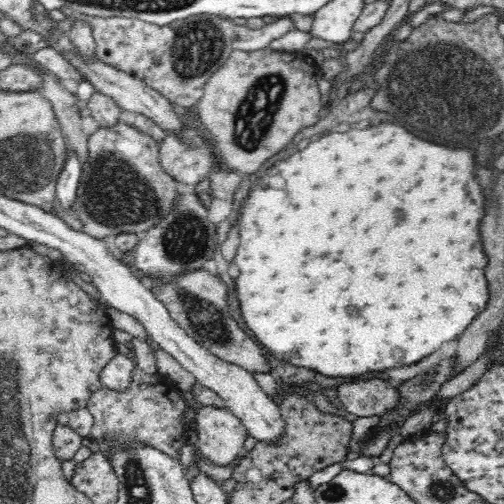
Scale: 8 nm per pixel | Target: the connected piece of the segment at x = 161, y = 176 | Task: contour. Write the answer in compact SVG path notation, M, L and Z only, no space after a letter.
M119 120L107 127L99 126L98 130L94 130L94 134L90 134L87 138L88 158L82 163L81 179L74 200L75 212L84 232L99 239L109 235L116 236L121 232L142 234L169 211L181 187L162 168L158 149L159 143L156 139L138 130L134 125L128 126Z

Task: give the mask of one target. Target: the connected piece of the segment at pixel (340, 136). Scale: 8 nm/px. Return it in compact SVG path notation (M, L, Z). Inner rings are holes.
M380 124L366 130L332 132L312 142L306 150L300 150L284 160L278 160L274 164L274 170L272 168L266 170L266 176L262 174L256 180L256 184L252 186L252 190L248 192L238 210L236 228L240 244L234 256L234 264L238 268L238 276L234 278L238 312L244 326L252 332L252 336L266 350L266 354L272 360L296 368L306 368L326 378L360 379L364 374L414 364L436 352L444 342L458 338L466 330L466 326L474 320L474 316L480 312L478 308L484 308L488 300L486 278L482 274L486 258L480 250L476 234L478 218L482 214L482 194L478 184L474 182L472 166L474 166L472 152L434 146L430 142L410 136L404 128L396 124Z

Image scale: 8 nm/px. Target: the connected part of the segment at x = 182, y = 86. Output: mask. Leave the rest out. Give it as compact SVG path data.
M79 15L80 19L91 23L91 28L96 42L96 55L100 60L128 73L150 86L154 91L158 91L165 96L172 104L177 104L184 108L191 107L203 95L206 82L211 73L221 66L223 60L230 56L234 50L252 52L265 48L276 38L281 38L292 30L297 30L294 26L294 17L276 17L274 22L264 24L261 28L252 29L247 25L238 26L232 20L224 20L215 15L188 16L185 20L178 20L176 23L167 26L156 26L143 22L136 18L112 17L86 17Z

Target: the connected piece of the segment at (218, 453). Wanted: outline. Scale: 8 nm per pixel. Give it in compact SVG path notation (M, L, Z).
M202 406L194 414L194 419L197 446L207 459L227 465L239 455L244 455L244 442L249 433L228 408Z

